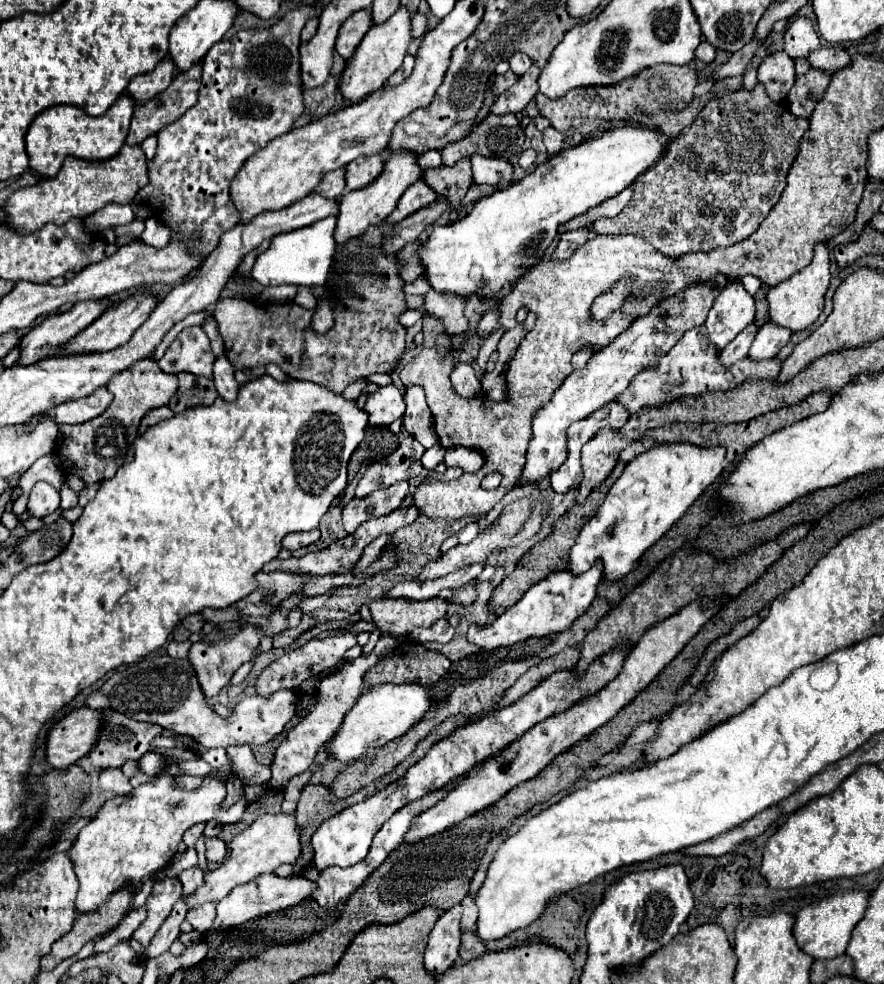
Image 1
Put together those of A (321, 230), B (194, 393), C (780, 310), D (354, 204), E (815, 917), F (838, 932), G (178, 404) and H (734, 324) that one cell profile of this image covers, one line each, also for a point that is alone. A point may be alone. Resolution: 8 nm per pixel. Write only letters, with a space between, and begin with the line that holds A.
A
B G
C
D
E F
H

